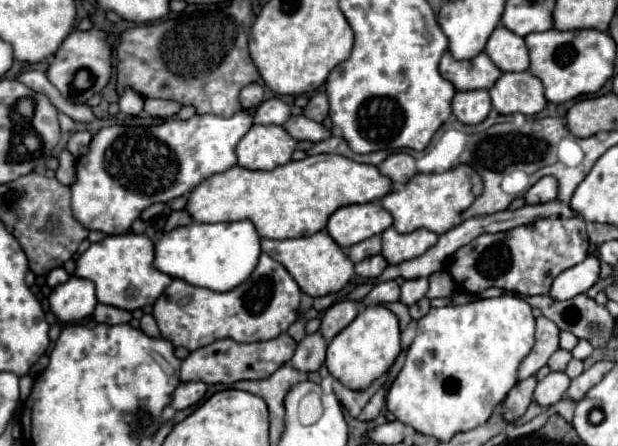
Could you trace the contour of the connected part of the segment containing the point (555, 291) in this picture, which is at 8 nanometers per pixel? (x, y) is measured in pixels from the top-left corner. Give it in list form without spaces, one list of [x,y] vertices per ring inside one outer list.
[[[588,255],[582,263],[562,271],[552,287],[550,287],[550,297],[556,301],[566,301],[572,299],[580,293],[586,293],[600,277],[600,261],[594,255]]]

